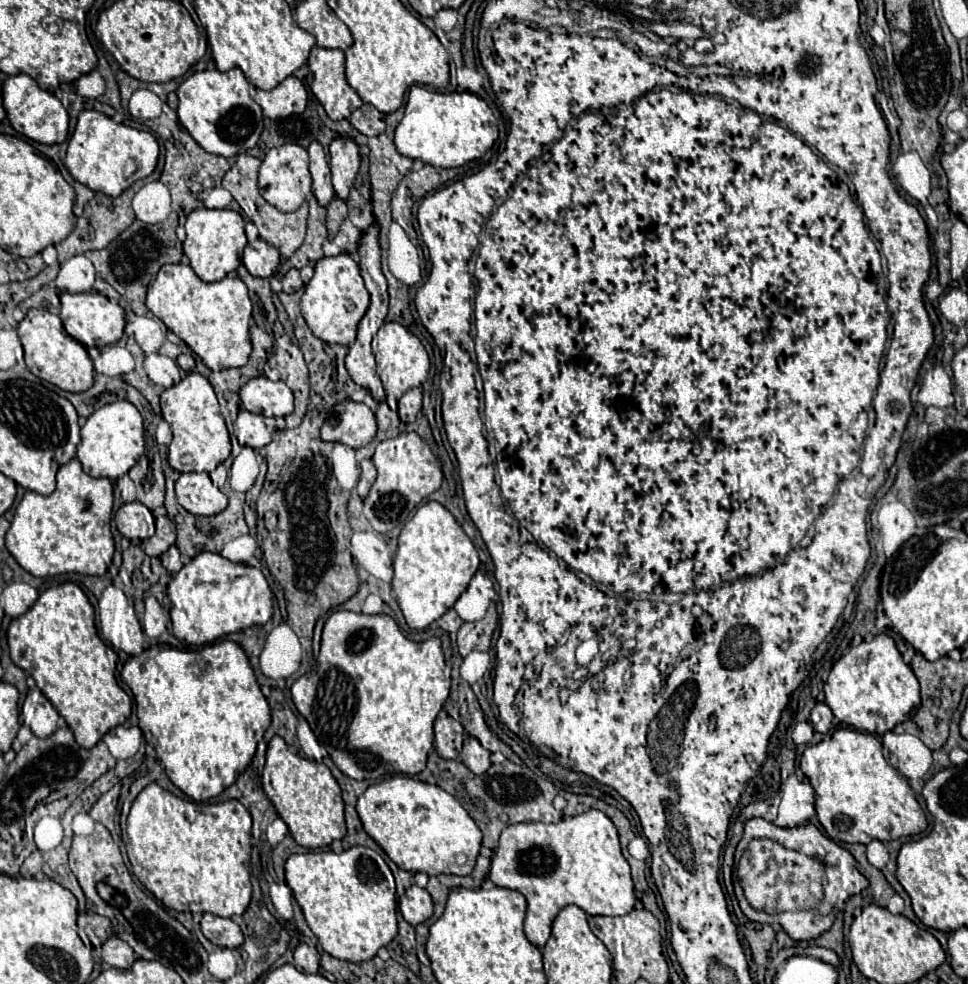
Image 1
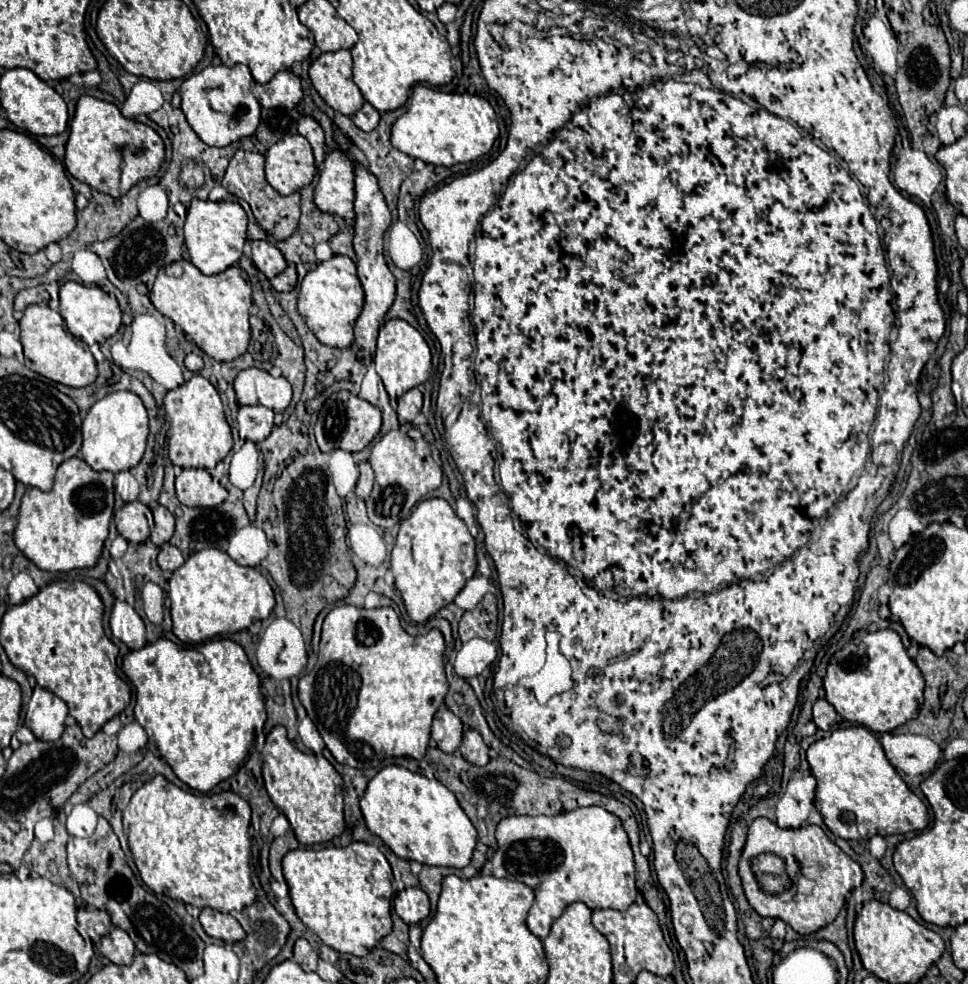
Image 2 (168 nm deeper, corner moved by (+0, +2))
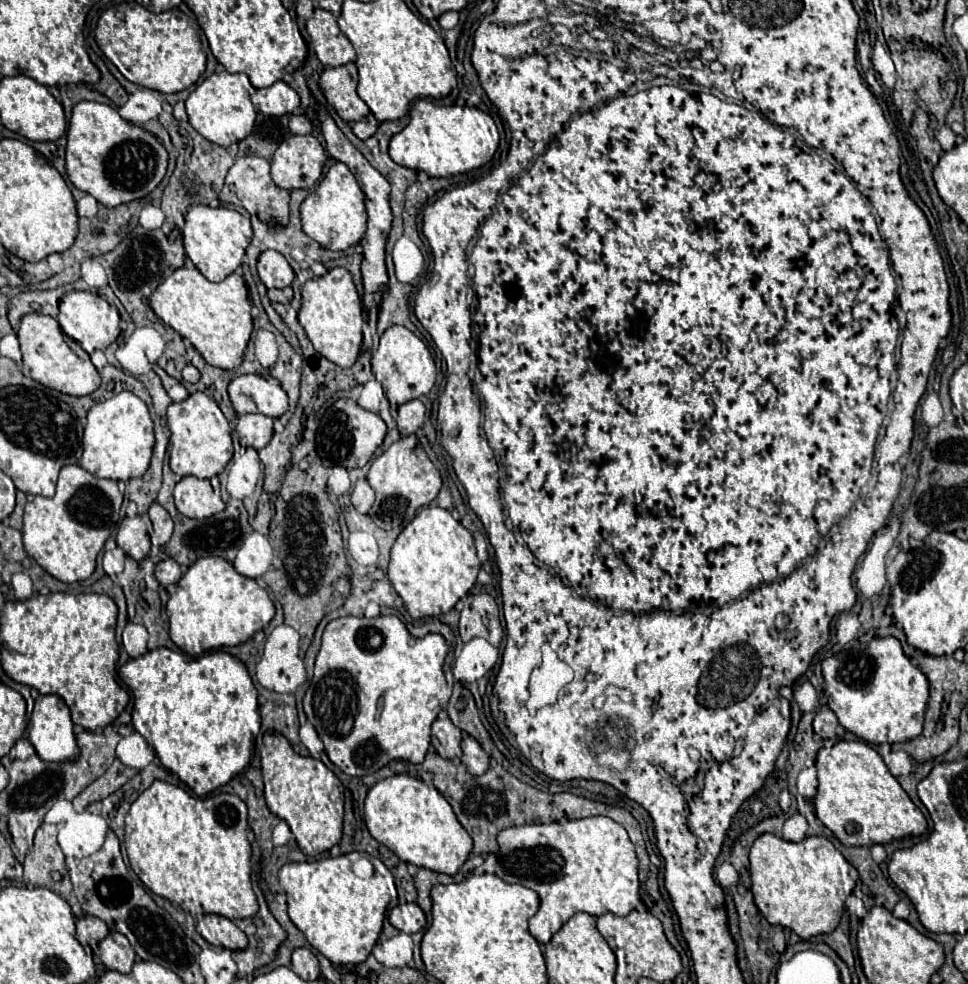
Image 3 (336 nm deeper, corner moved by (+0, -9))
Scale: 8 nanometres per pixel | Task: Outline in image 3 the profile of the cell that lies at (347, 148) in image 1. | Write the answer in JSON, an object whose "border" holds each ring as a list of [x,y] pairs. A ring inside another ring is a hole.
{"border":[[[336,162],[328,168],[322,182],[300,206],[302,212],[302,226],[304,232],[320,242],[328,250],[346,250],[352,244],[358,244],[366,232],[366,208],[364,208],[364,194],[358,188],[352,172],[346,164]]]}

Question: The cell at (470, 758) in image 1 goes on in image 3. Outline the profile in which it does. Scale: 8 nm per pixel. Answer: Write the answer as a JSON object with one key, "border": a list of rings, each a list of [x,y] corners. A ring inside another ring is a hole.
{"border":[[[464,736],[464,740],[462,740],[462,762],[470,774],[480,776],[488,770],[490,758],[472,736]]]}

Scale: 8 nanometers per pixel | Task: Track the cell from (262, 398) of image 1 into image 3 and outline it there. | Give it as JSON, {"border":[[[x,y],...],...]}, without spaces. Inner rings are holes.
{"border":[[[256,374],[234,378],[228,386],[228,394],[238,414],[260,412],[270,418],[280,418],[288,410],[286,392]]]}

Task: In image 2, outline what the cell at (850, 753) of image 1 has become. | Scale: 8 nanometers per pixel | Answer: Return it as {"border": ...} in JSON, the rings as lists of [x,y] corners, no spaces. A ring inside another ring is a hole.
{"border":[[[846,727],[846,729],[836,729],[832,731],[828,743],[816,741],[808,747],[806,751],[808,763],[810,763],[810,771],[814,773],[816,781],[818,781],[818,789],[816,789],[816,809],[822,813],[824,823],[828,825],[828,829],[842,837],[842,839],[868,839],[872,835],[894,835],[894,833],[908,833],[908,831],[922,831],[928,825],[928,809],[926,805],[908,789],[908,785],[902,781],[902,777],[898,775],[898,771],[890,765],[890,761],[886,759],[882,745],[878,741],[878,737],[868,731],[866,727]],[[858,827],[862,829],[862,835],[858,831]]]}

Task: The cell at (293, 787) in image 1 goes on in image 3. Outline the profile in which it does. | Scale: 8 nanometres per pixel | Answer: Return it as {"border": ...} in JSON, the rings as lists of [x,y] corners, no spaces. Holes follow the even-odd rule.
{"border":[[[276,732],[264,734],[259,755],[266,804],[274,816],[286,820],[300,850],[306,856],[318,856],[338,844],[342,838],[344,786],[338,778],[334,782],[334,772],[320,760],[296,754],[290,742]]]}

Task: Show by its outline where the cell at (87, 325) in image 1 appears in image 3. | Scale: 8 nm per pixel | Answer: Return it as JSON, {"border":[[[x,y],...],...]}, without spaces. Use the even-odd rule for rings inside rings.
{"border":[[[72,290],[60,300],[60,314],[56,318],[64,330],[64,334],[76,340],[88,354],[94,350],[106,350],[120,336],[120,314],[116,306],[102,300],[98,294],[88,290]]]}

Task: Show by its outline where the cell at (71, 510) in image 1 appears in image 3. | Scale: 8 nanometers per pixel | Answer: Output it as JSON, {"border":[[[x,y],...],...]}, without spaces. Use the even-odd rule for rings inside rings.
{"border":[[[64,466],[54,498],[34,496],[24,508],[24,550],[52,578],[60,582],[88,580],[96,568],[96,556],[118,524],[122,494],[114,480],[96,478],[82,466]]]}

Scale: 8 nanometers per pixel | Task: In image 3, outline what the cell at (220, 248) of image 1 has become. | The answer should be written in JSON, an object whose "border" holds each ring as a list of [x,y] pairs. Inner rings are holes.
{"border":[[[192,206],[186,214],[186,226],[182,232],[186,256],[194,262],[194,266],[208,278],[210,282],[222,282],[228,274],[232,274],[244,258],[246,246],[252,238],[250,220],[240,212],[230,208],[210,208],[210,206]]]}

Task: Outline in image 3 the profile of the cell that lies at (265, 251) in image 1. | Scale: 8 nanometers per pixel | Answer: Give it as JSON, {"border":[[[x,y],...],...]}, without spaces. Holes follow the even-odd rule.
{"border":[[[266,250],[258,258],[258,276],[266,288],[286,288],[294,280],[294,270],[280,252]]]}

